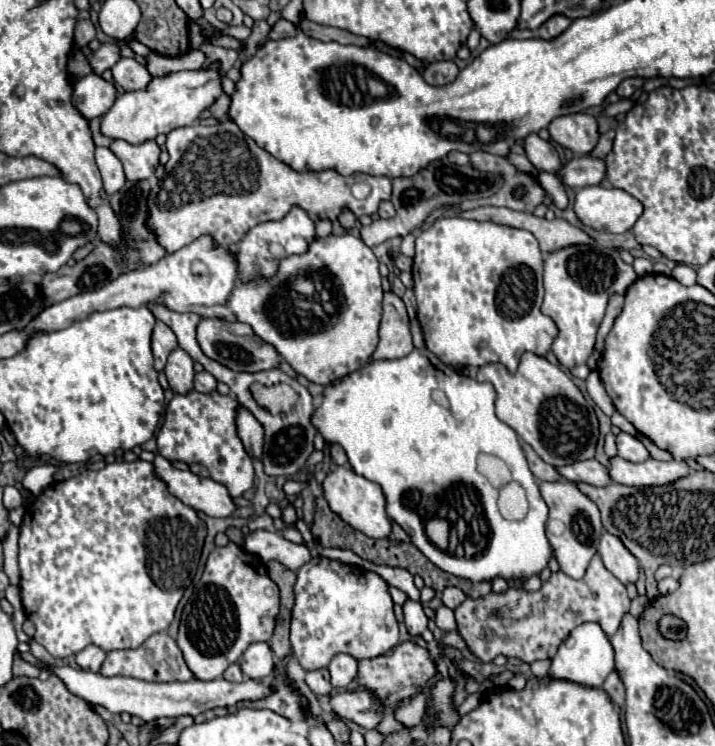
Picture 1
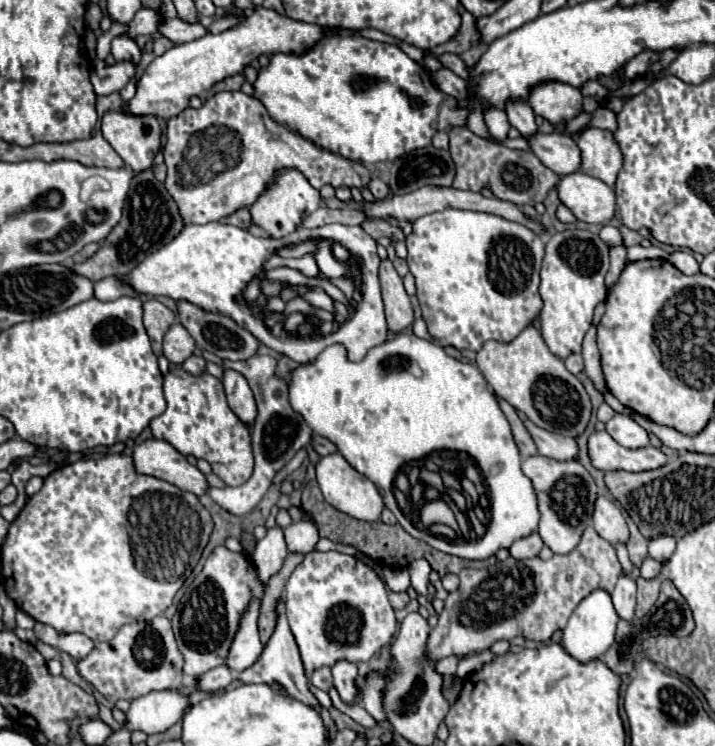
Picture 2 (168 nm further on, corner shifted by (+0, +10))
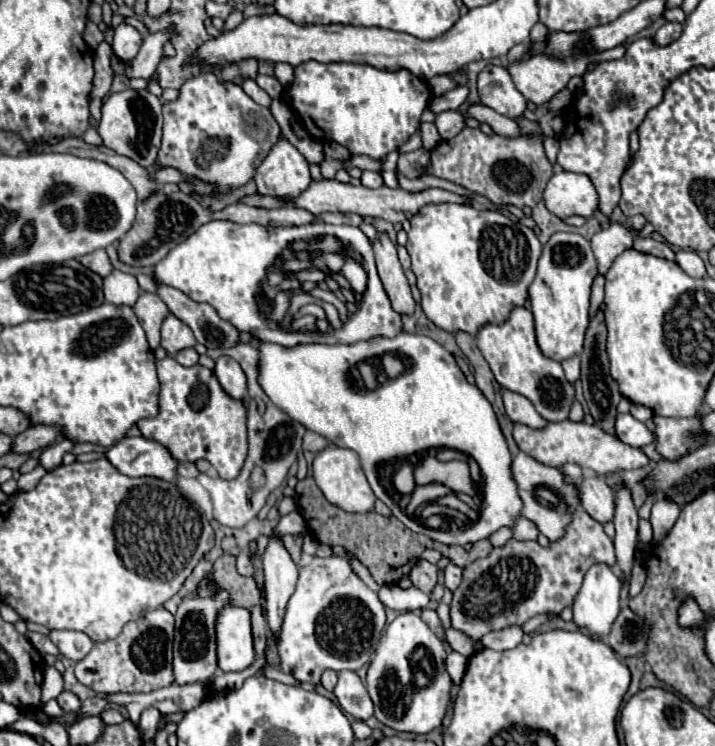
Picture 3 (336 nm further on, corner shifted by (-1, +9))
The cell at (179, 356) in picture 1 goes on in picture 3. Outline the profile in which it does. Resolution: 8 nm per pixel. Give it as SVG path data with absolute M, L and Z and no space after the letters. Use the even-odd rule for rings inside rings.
M173 314L163 322L161 328L161 346L167 350L169 356L177 354L179 350L193 348L195 346L195 336L187 324L183 324L179 318Z

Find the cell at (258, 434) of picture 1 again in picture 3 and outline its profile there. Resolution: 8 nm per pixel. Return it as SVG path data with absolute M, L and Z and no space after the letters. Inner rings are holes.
M223 356L215 362L215 376L221 384L221 388L235 400L243 400L245 394L247 394L247 378L241 370L241 366L229 358L229 356Z

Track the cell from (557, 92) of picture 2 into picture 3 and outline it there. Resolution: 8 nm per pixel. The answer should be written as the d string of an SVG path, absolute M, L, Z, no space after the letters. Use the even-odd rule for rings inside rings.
M525 44L513 46L513 48L509 50L507 70L509 70L509 74L511 74L511 78L513 78L515 86L517 86L517 90L519 90L529 102L533 102L533 104L537 104L537 106L543 106L543 104L549 104L549 102L555 98L555 94L561 92L561 90L567 86L567 82L569 82L569 78L571 78L573 74L585 74L587 66L595 62L601 63L622 58L626 52L626 47L624 44L621 44L601 53L567 61L551 60L551 58L547 58L547 56L541 56L541 54L533 54L533 56L529 56L529 58L525 58L525 52L527 52L527 46L525 46Z

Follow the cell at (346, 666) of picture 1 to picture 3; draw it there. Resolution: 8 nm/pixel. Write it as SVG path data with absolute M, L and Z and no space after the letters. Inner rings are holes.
M351 670L339 672L339 682L337 682L333 694L337 696L339 706L353 718L365 722L373 716L373 702L369 698L367 688L363 686L361 678L357 676L357 672L351 672Z

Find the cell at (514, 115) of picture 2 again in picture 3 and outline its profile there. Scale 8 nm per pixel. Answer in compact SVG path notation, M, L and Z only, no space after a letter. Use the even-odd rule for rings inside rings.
M487 64L477 76L477 88L479 88L479 98L485 106L513 120L523 118L527 110L527 100L515 88L509 72L503 66Z

